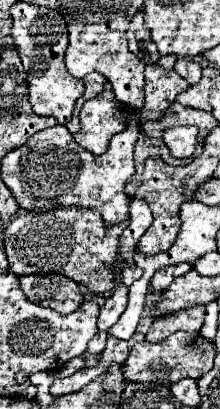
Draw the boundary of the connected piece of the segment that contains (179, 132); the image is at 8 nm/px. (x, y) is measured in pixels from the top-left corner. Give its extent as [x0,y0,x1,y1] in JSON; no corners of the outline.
[163,126,198,158]

